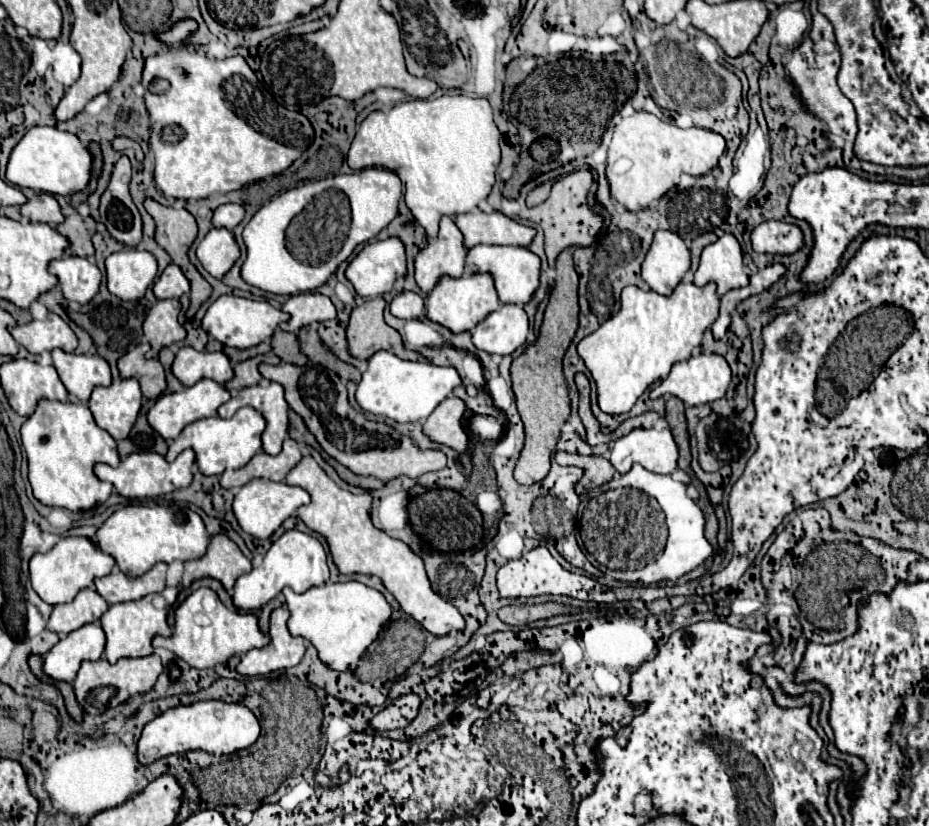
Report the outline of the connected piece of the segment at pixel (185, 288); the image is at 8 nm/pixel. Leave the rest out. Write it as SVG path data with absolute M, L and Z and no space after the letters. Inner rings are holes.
M170 263L154 283L156 299L178 299L190 291L190 281L184 277L178 265Z

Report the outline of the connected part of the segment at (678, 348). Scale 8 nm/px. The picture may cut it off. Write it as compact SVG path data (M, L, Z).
M680 281L668 297L626 285L620 297L620 311L576 345L596 383L600 409L608 415L628 413L654 381L664 379L674 363L692 355L692 349L702 341L702 333L716 321L718 305L714 283L696 287Z

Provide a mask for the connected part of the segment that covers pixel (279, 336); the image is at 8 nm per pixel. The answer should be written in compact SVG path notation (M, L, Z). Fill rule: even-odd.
M282 329L274 331L272 337L272 351L284 361L284 363L292 363L292 365L306 365L308 357L300 351L298 345L298 337L292 333L286 333Z

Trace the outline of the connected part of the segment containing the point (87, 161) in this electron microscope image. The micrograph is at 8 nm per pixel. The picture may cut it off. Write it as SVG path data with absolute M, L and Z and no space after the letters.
M32 127L12 149L6 179L18 187L30 187L34 191L70 197L86 189L90 181L90 171L92 155L76 135L60 131L56 127Z

